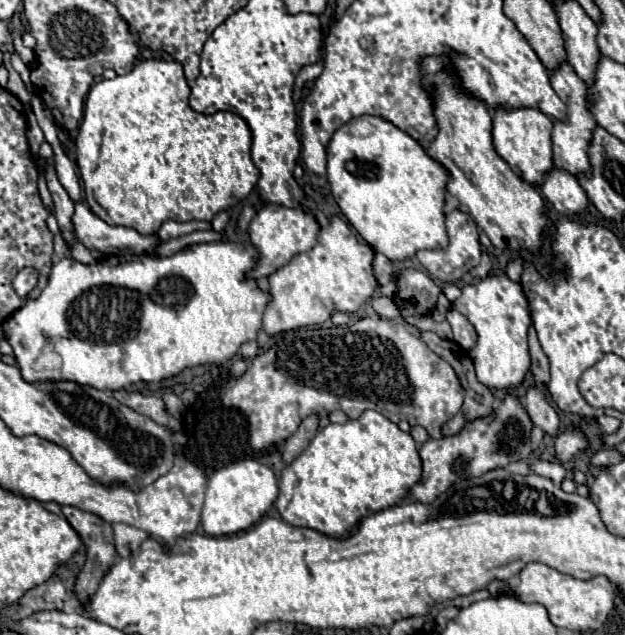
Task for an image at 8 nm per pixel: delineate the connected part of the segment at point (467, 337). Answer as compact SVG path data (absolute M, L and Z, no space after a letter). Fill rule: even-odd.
M449 308L447 312L447 322L453 328L453 340L463 350L471 350L471 346L475 346L475 328L471 326L471 322L467 322L467 318L463 318L463 314L453 308Z

